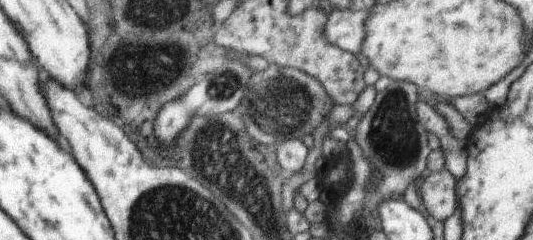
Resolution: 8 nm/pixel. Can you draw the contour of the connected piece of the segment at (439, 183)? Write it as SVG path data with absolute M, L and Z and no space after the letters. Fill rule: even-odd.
M446 169L431 173L418 182L423 208L439 221L449 220L455 213L455 179Z

